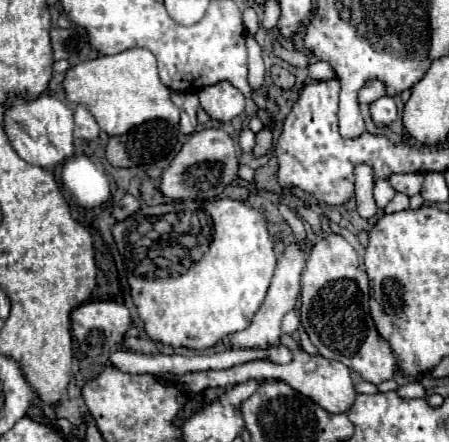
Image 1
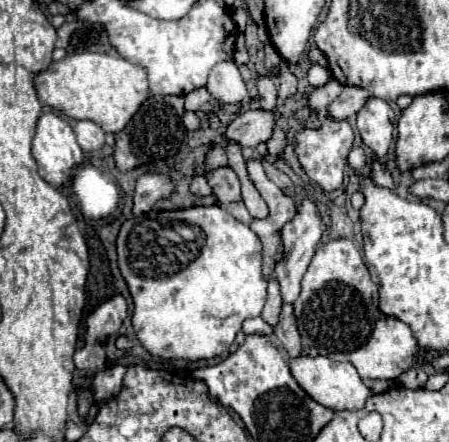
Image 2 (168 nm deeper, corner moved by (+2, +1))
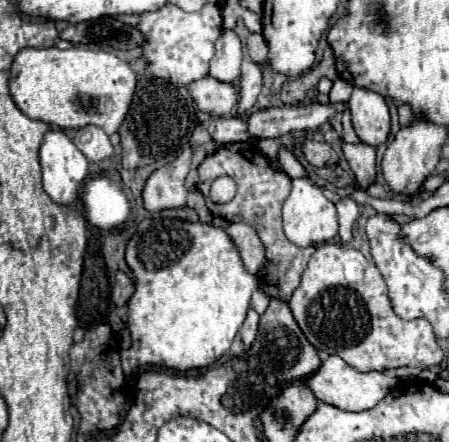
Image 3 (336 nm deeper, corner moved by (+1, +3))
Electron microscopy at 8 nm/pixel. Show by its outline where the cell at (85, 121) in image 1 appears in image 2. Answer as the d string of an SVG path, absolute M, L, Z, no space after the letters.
M87 119L75 123L75 135L77 135L77 143L85 151L95 151L105 143L105 133L101 131L101 127Z

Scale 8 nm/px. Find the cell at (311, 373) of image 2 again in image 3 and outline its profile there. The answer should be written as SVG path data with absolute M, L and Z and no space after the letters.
M330 355L318 369L318 373L314 373L314 377L310 377L308 387L312 389L312 393L316 395L318 401L346 409L346 411L366 411L372 409L376 403L380 403L390 389L396 385L396 379L382 373L382 371L356 371L354 367L350 367L344 359Z

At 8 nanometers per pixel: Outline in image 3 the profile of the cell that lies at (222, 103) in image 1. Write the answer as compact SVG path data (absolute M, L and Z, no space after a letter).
M220 29L214 43L214 57L210 61L210 75L218 81L236 81L240 77L242 65L242 43L232 29Z

